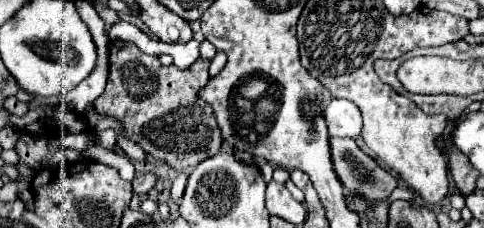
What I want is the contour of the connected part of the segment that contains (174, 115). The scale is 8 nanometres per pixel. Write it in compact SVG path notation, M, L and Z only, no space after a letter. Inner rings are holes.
M120 39L110 41L108 85L94 101L94 109L122 121L124 135L138 143L150 157L176 171L190 171L200 161L216 155L222 147L212 107L198 95L210 79L208 67L210 61L202 57L184 71L176 65L162 67L158 57L144 55L134 43L124 43Z

